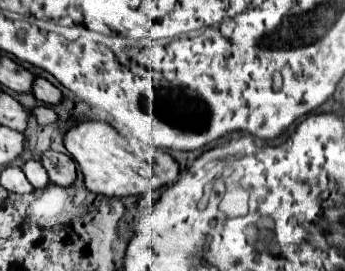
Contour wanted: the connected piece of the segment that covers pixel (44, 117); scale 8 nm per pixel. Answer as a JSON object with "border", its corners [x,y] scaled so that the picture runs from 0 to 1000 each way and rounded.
{"border":[[[136,387],[107,395],[96,417],[101,417],[101,432],[107,432],[107,454],[113,454],[113,461],[148,461],[148,454],[159,454],[159,446],[165,446],[165,417],[159,417],[148,395],[136,395]]]}

